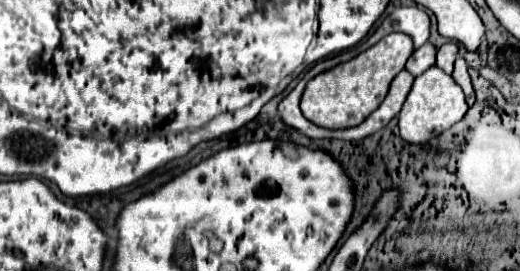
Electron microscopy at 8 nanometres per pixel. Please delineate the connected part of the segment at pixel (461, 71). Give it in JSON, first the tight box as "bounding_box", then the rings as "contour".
{"bounding_box":[452,57,476,105],"contour":[[[462,57],[456,59],[456,65],[454,65],[454,73],[452,73],[452,77],[454,77],[454,81],[464,89],[468,105],[474,105],[474,99],[476,99],[476,97],[474,97],[474,89],[472,89],[470,75],[468,75],[468,63],[466,63]]]}

